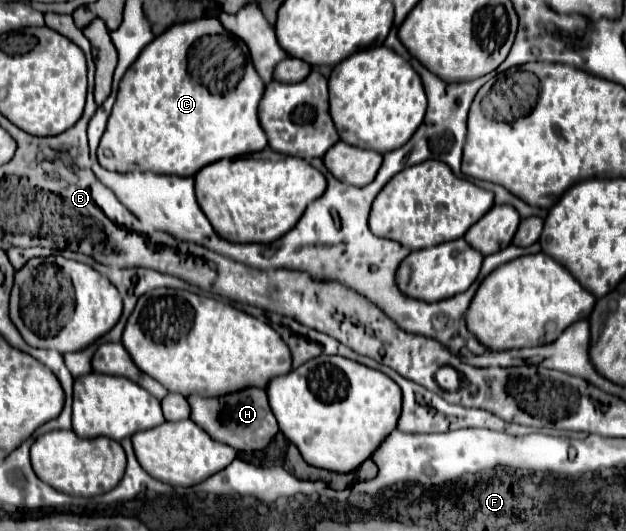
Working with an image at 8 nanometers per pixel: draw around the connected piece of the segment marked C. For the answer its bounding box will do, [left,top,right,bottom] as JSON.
[97,19,267,177]

